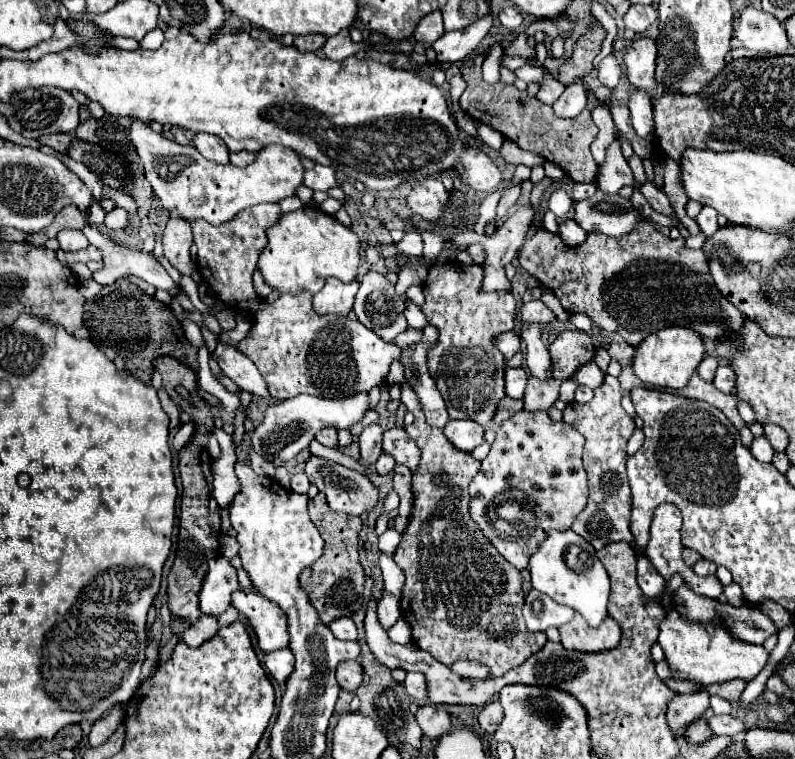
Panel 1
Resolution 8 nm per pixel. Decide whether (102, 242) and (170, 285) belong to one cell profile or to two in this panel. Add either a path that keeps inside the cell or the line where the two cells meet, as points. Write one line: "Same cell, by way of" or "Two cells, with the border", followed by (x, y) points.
Same cell, by way of (136, 266)

